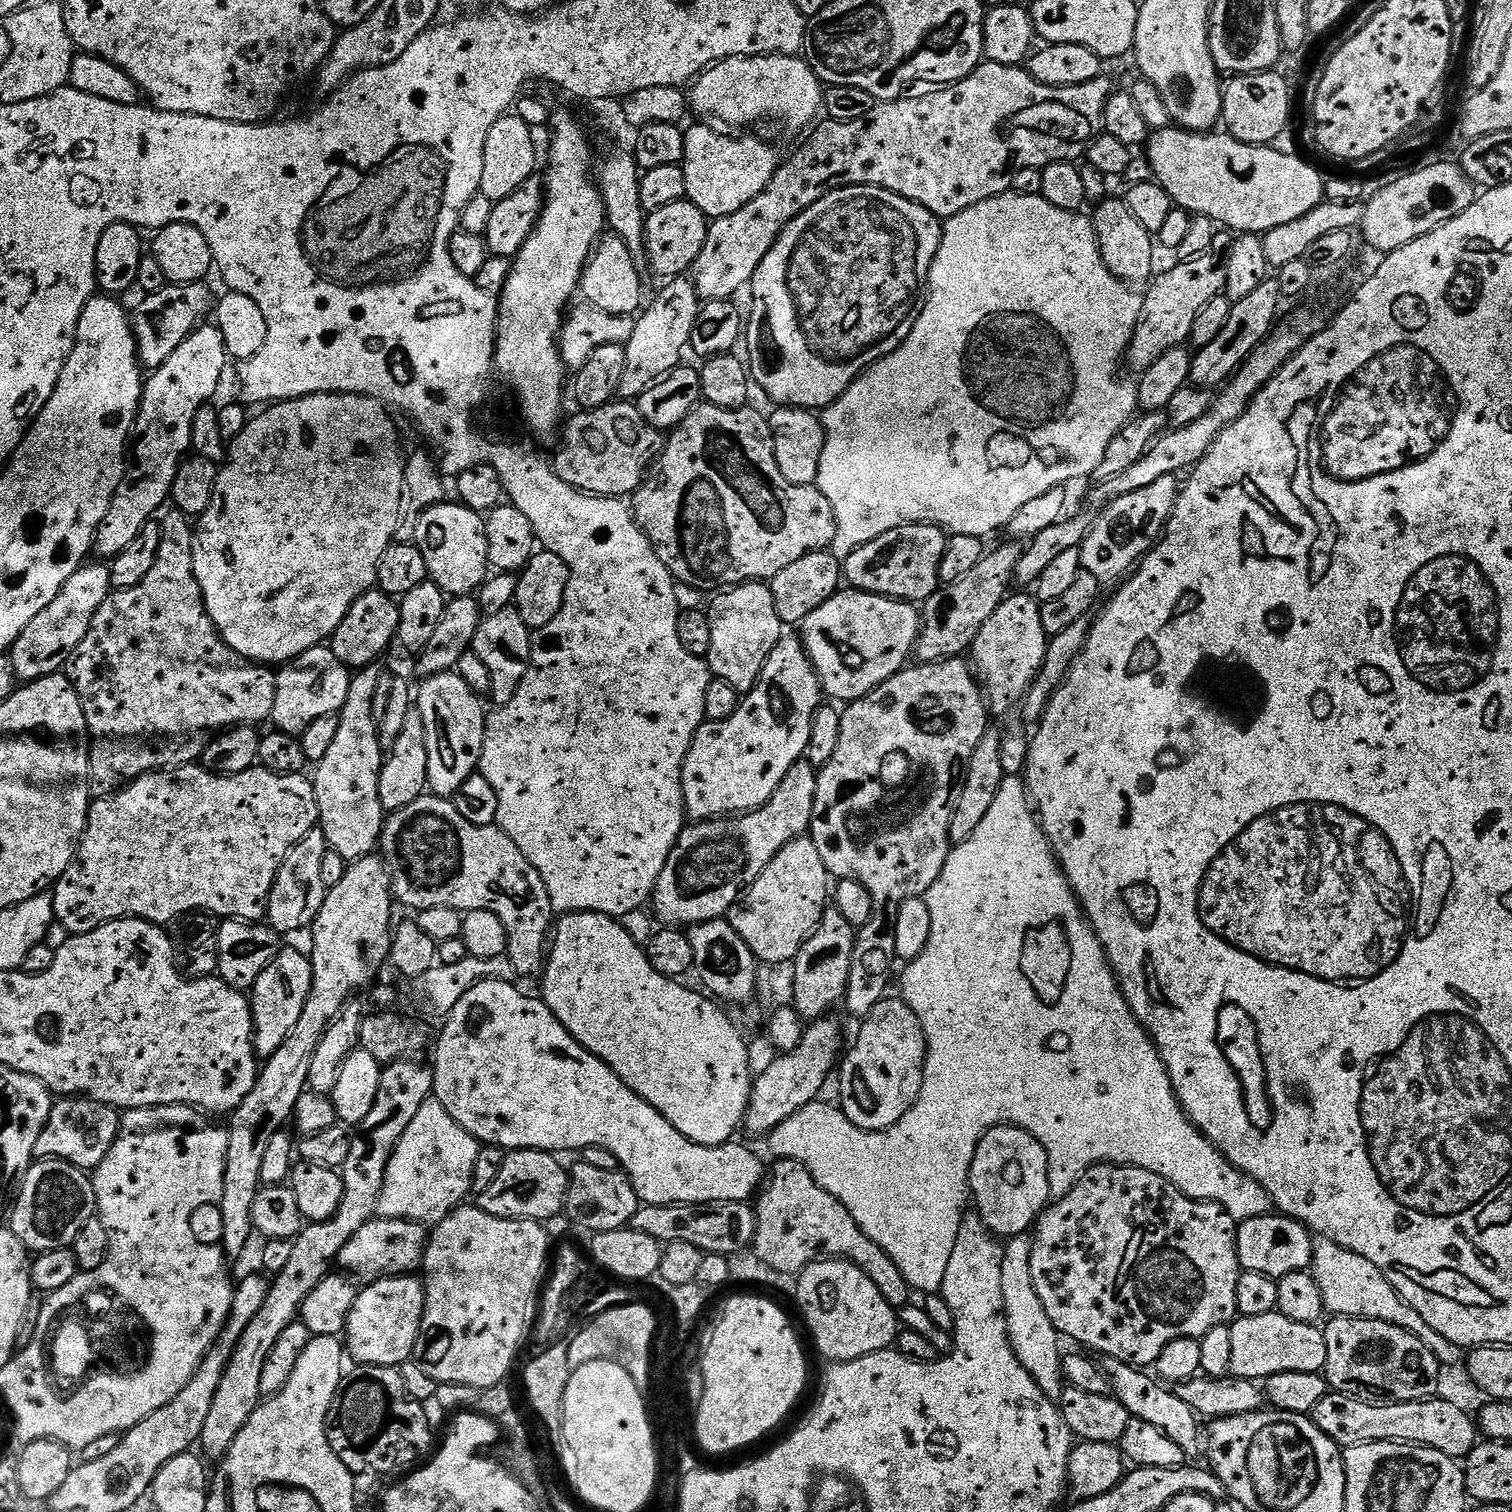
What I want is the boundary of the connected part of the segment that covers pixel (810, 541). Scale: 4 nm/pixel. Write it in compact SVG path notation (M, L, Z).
M707 402L701 403L700 407L695 408L677 428L671 429L663 450L660 451L660 455L648 469L648 475L631 497L630 507L636 523L648 535L658 558L662 558L672 577L679 583L689 584L701 590L709 590L708 588L727 590L737 584L771 582L783 568L790 566L790 562L798 562L802 554L831 549L836 529L834 510L830 502L826 502L826 494L822 494L815 484L791 484L786 482L786 478L782 478L782 470L778 470L778 462L774 458L772 425L769 417L755 412L752 406L726 410Z

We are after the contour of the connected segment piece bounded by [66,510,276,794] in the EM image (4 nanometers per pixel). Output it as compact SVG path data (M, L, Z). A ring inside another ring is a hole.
M168 510L163 513L164 520L159 521L160 529L162 530L162 546L158 546L158 562L154 562L154 566L150 569L150 574L146 574L146 578L142 578L142 582L138 582L138 586L133 588L122 588L119 590L113 590L109 592L106 602L102 602L102 606L98 606L98 610L94 614L94 618L90 622L90 630L86 630L86 638L82 638L82 642L78 642L78 646L74 650L74 654L70 654L68 663L66 665L66 675L70 682L77 690L78 698L81 700L82 710L85 711L86 726L88 727L88 739L90 741L88 745L88 771L90 773L91 783L94 785L95 791L100 794L111 794L120 791L122 788L128 787L133 780L144 776L147 772L163 772L169 768L180 768L184 764L197 763L203 757L206 746L211 742L213 736L229 729L234 728L242 724L251 724L253 726L260 726L263 720L267 721L272 715L274 710L274 694L276 693L276 672L268 666L250 666L249 661L244 657L236 655L227 644L224 643L220 633L217 632L214 622L210 618L210 614L206 610L204 605L204 595L202 590L198 586L196 581L196 575L194 575L194 558L192 557L192 551L194 550L194 528L190 523L189 517L185 516L183 512L175 510Z

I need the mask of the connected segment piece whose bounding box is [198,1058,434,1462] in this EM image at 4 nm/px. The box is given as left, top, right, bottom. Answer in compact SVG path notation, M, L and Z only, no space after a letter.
M412 1058L393 1060L383 1069L382 1082L378 1082L378 1098L374 1098L374 1110L370 1110L370 1114L366 1114L366 1118L362 1118L362 1122L355 1125L354 1131L351 1133L350 1154L347 1156L343 1168L339 1169L344 1189L342 1190L342 1202L338 1206L334 1218L321 1224L309 1223L296 1235L296 1239L292 1241L290 1262L281 1272L275 1273L271 1277L266 1302L262 1302L258 1314L254 1314L254 1318L250 1318L250 1326L246 1326L246 1330L242 1330L242 1338L238 1338L238 1346L232 1351L230 1362L222 1374L222 1382L218 1382L218 1391L214 1394L214 1403L210 1406L206 1423L202 1426L198 1448L205 1461L219 1462L223 1460L230 1450L230 1446L234 1446L234 1438L238 1438L242 1426L246 1426L246 1422L250 1422L250 1414L254 1414L254 1410L262 1403L262 1370L266 1370L266 1362L270 1358L278 1338L282 1338L282 1334L286 1334L286 1330L291 1324L300 1320L302 1302L306 1302L306 1298L310 1298L310 1290L314 1290L314 1286L318 1286L318 1282L322 1282L322 1278L326 1278L333 1271L334 1265L340 1259L342 1246L346 1246L346 1242L350 1242L350 1238L354 1238L354 1234L358 1234L358 1230L362 1230L362 1226L366 1226L366 1222L377 1215L378 1198L382 1194L382 1182L386 1178L386 1166L394 1154L394 1146L398 1146L398 1138L402 1138L402 1134L406 1134L406 1126L410 1126L414 1114L418 1114L422 1102L426 1102L434 1092L432 1068L429 1065L415 1064L414 1061L415 1059Z

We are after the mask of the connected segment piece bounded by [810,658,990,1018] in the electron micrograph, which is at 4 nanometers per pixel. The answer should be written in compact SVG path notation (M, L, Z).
M953 658L951 660L939 660L937 664L921 664L917 663L916 668L913 666L905 667L903 670L895 672L892 677L886 682L882 682L874 689L868 696L863 696L861 700L851 701L843 709L842 712L842 730L838 734L838 747L834 750L834 758L830 758L830 762L826 762L824 768L819 769L816 774L816 789L814 790L814 814L812 815L812 827L810 829L810 835L814 846L818 846L818 854L822 854L822 862L826 862L826 870L833 877L842 880L853 880L858 882L862 886L866 886L866 890L870 890L870 898L872 899L872 917L870 922L866 922L866 926L862 926L856 933L856 941L854 942L854 958L850 958L850 978L846 982L846 990L844 991L844 999L842 1001L842 1008L845 1008L852 1016L857 1018L863 1018L870 1014L870 1010L874 1010L874 1006L878 1006L878 1002L882 1002L888 995L888 979L892 976L892 967L898 964L896 959L896 951L894 950L894 922L896 921L896 915L898 914L898 906L902 906L902 902L906 902L906 898L918 898L919 896L927 897L930 886L934 886L934 882L938 878L938 874L942 874L942 866L946 866L946 858L950 851L950 841L948 835L950 834L950 818L954 814L956 809L956 803L960 797L960 785L964 778L964 769L966 767L966 761L972 756L974 746L978 746L978 742L982 742L982 738L989 731L988 720L990 721L990 709L984 699L984 693L978 683L977 677L974 675L973 669L970 667L969 661L964 658Z

